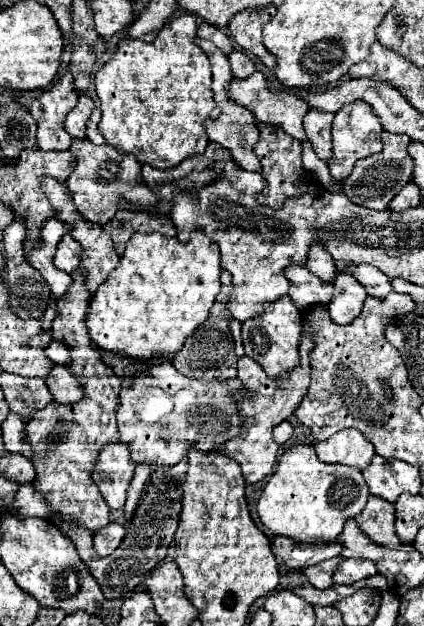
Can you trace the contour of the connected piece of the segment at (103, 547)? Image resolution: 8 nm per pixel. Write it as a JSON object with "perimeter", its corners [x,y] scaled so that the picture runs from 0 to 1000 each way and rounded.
{"perimeter":[[[257,835],[224,851],[224,880],[233,890],[257,890],[290,864],[295,842],[281,835]]]}

